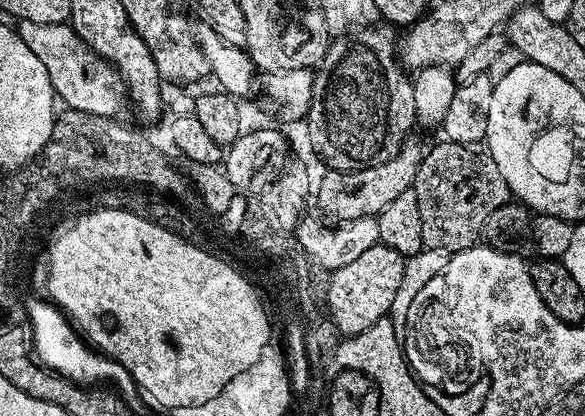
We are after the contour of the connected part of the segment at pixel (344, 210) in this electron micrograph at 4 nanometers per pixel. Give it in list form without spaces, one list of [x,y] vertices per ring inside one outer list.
[[[410,136],[400,145],[400,151],[382,164],[365,166],[358,170],[329,169],[328,175],[318,182],[321,208],[330,217],[337,218],[335,221],[340,224],[359,218],[376,218],[386,207],[394,204],[394,200],[398,200],[398,196],[402,192],[415,187],[416,173],[422,164],[425,153],[426,146],[423,146],[416,136]]]

